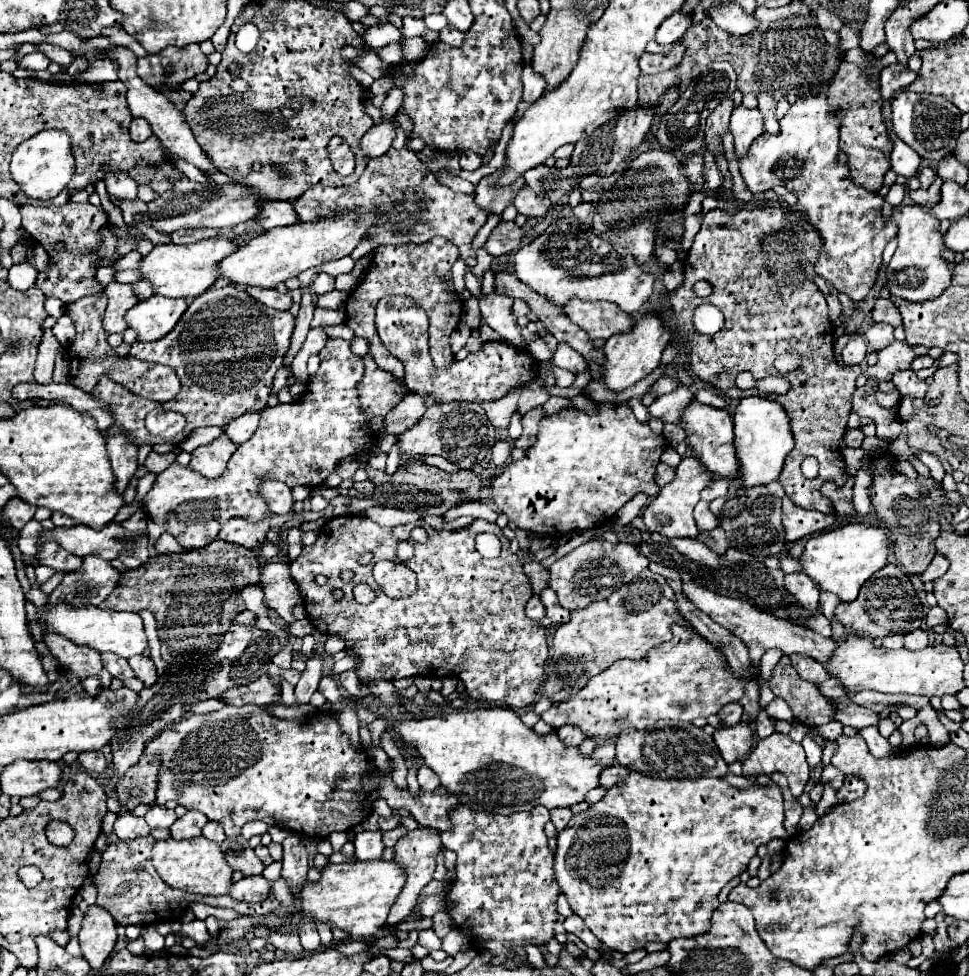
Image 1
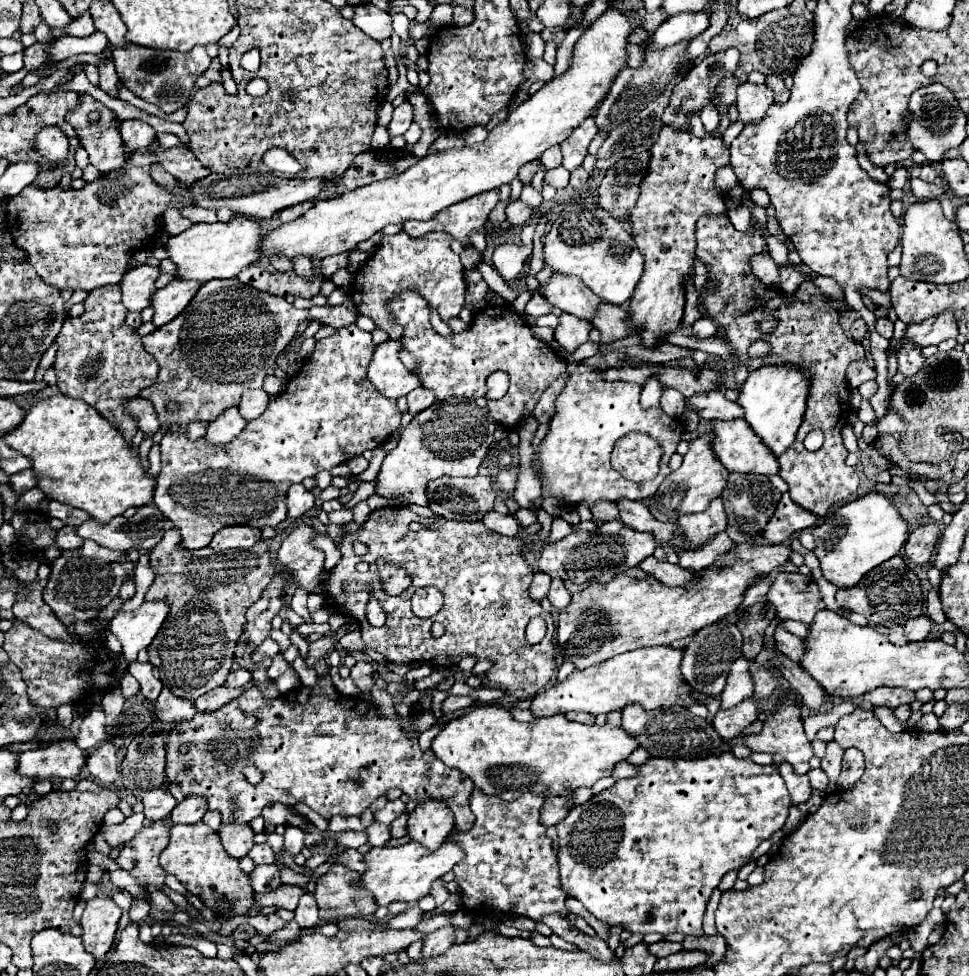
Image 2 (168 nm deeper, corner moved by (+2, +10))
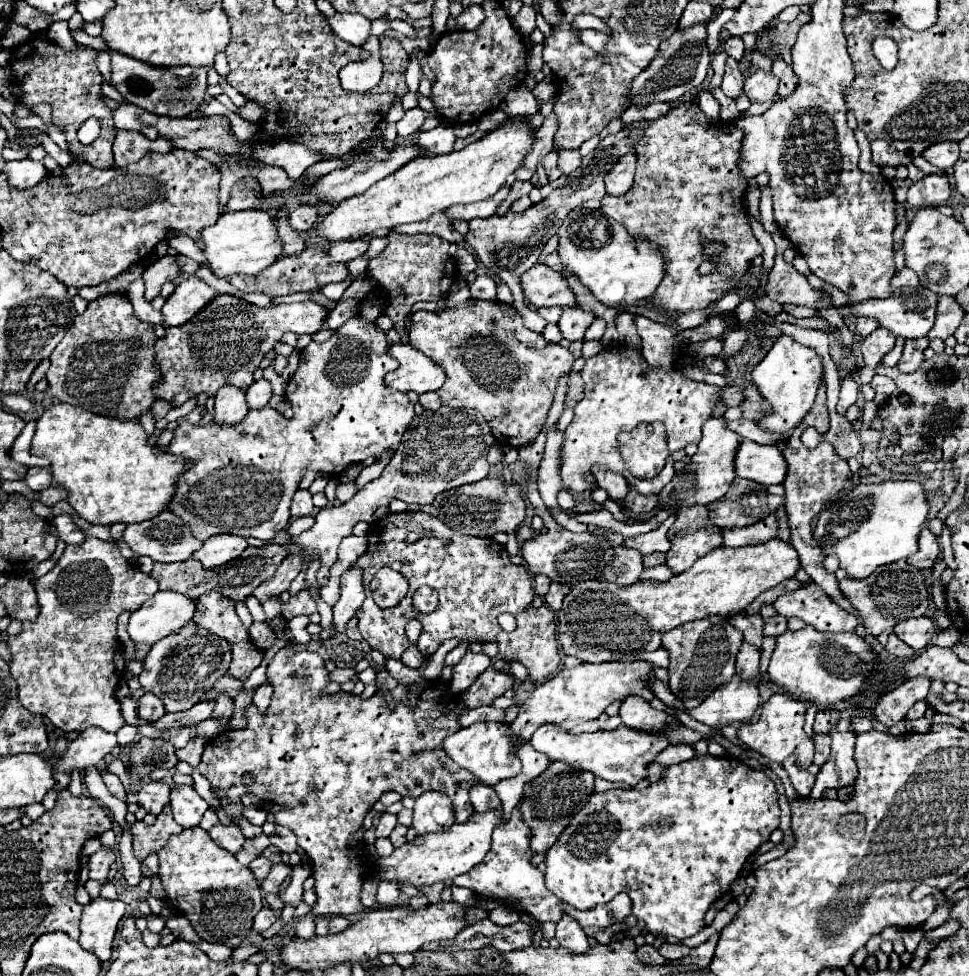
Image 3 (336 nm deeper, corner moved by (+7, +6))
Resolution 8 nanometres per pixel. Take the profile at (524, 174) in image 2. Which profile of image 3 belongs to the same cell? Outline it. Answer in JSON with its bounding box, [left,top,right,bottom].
[524,114,558,170]

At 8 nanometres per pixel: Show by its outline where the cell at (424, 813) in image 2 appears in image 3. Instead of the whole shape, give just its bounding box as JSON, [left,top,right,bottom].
[412,792,454,834]

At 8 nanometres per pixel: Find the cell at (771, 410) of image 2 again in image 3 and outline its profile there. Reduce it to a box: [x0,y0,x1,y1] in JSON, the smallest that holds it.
[752,334,824,434]

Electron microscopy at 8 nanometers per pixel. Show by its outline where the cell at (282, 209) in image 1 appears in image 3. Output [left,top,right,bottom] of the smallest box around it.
[290,206,320,232]

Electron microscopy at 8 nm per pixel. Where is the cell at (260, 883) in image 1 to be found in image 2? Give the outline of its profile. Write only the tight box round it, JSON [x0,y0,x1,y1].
[249,864,281,892]

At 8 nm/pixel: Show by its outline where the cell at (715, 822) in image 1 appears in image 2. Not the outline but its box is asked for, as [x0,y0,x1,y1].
[557,754,789,936]

